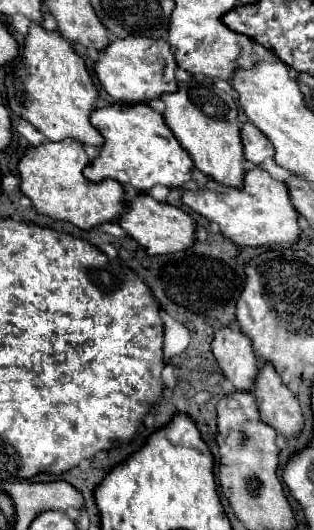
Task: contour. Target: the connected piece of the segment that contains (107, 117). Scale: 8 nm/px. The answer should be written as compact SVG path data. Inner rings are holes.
M111 103L107 107L95 109L91 113L91 125L103 135L105 143L99 147L99 155L85 167L85 177L91 181L101 181L101 179L115 179L119 183L131 183L139 191L149 191L155 185L165 185L165 187L181 187L185 181L189 181L189 171L193 167L193 159L189 153L181 147L181 143L175 139L171 129L165 125L163 117L153 111L145 103Z

